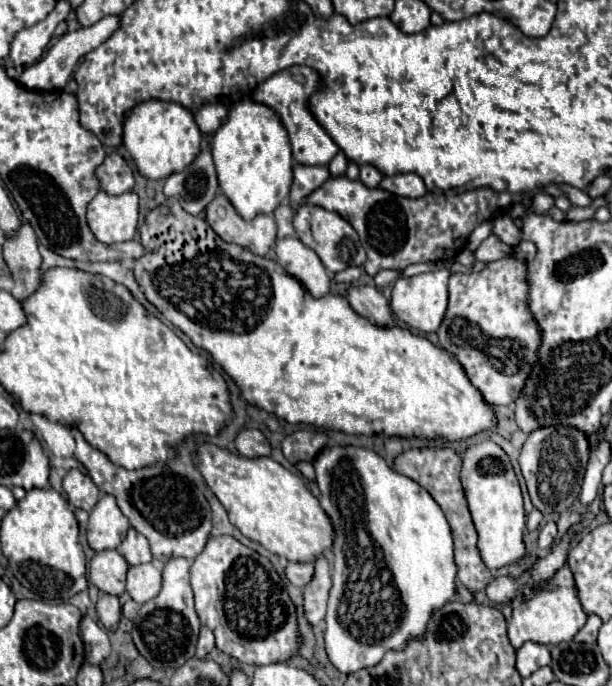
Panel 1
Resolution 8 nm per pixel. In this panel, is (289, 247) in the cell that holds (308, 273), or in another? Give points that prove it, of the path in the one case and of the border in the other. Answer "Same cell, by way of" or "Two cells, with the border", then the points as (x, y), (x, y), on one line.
Same cell, by way of (296, 264)

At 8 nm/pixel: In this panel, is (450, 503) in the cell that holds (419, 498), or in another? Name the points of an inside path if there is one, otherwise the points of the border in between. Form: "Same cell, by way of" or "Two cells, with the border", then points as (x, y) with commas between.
Two cells, with the border (393, 466), (399, 474), (415, 480), (419, 486), (425, 488), (431, 495), (431, 498), (441, 507), (451, 527), (457, 580)

